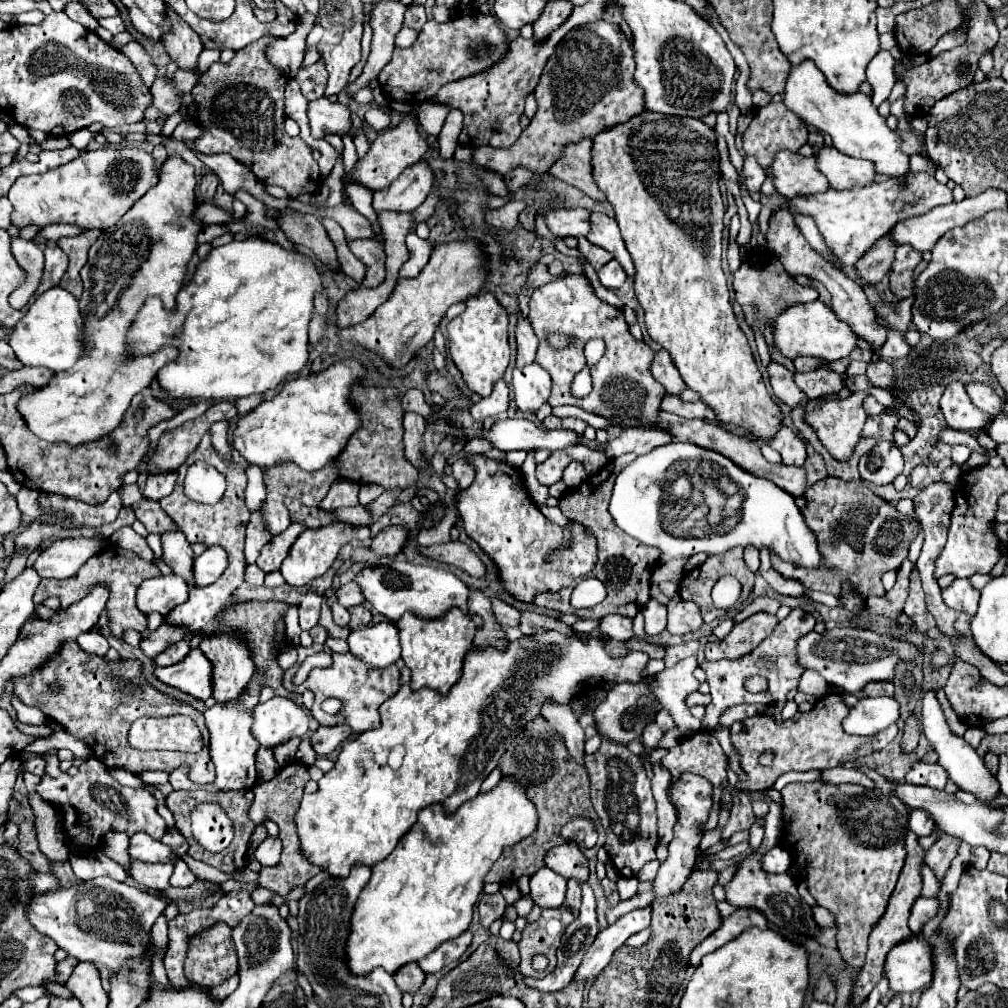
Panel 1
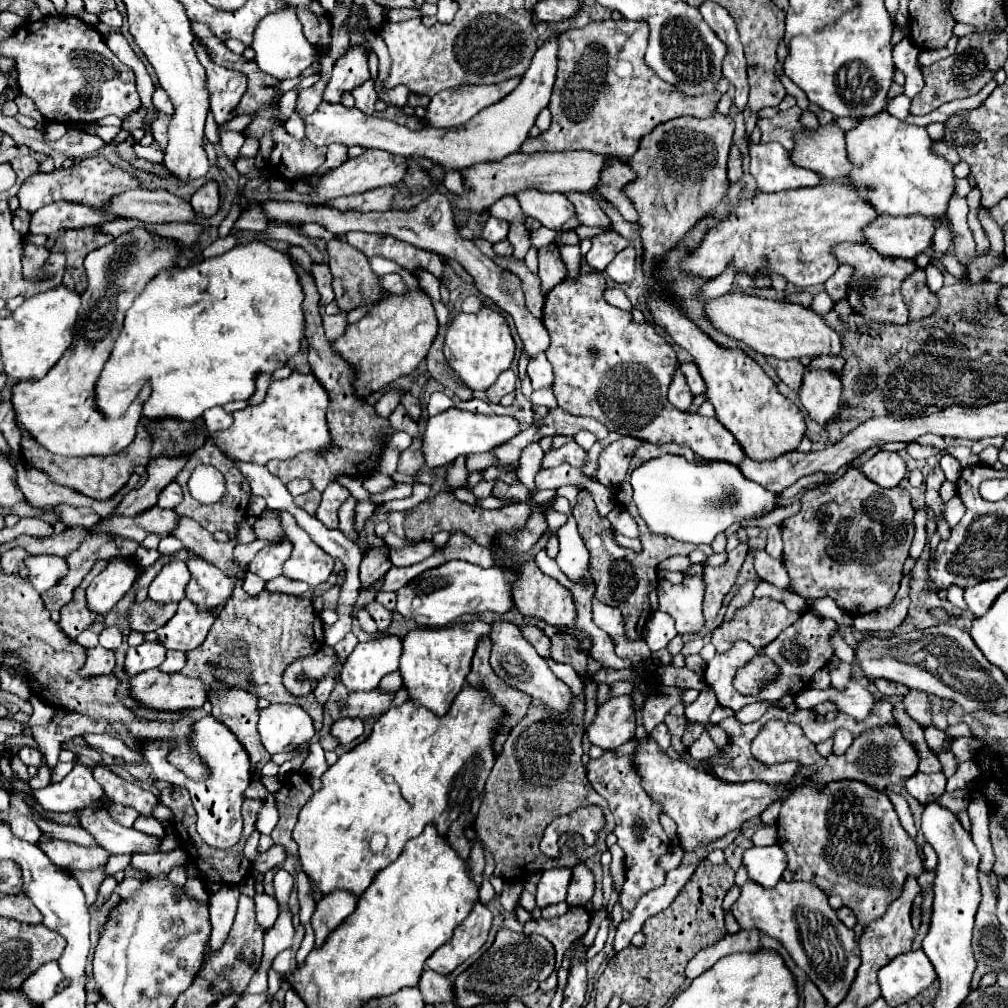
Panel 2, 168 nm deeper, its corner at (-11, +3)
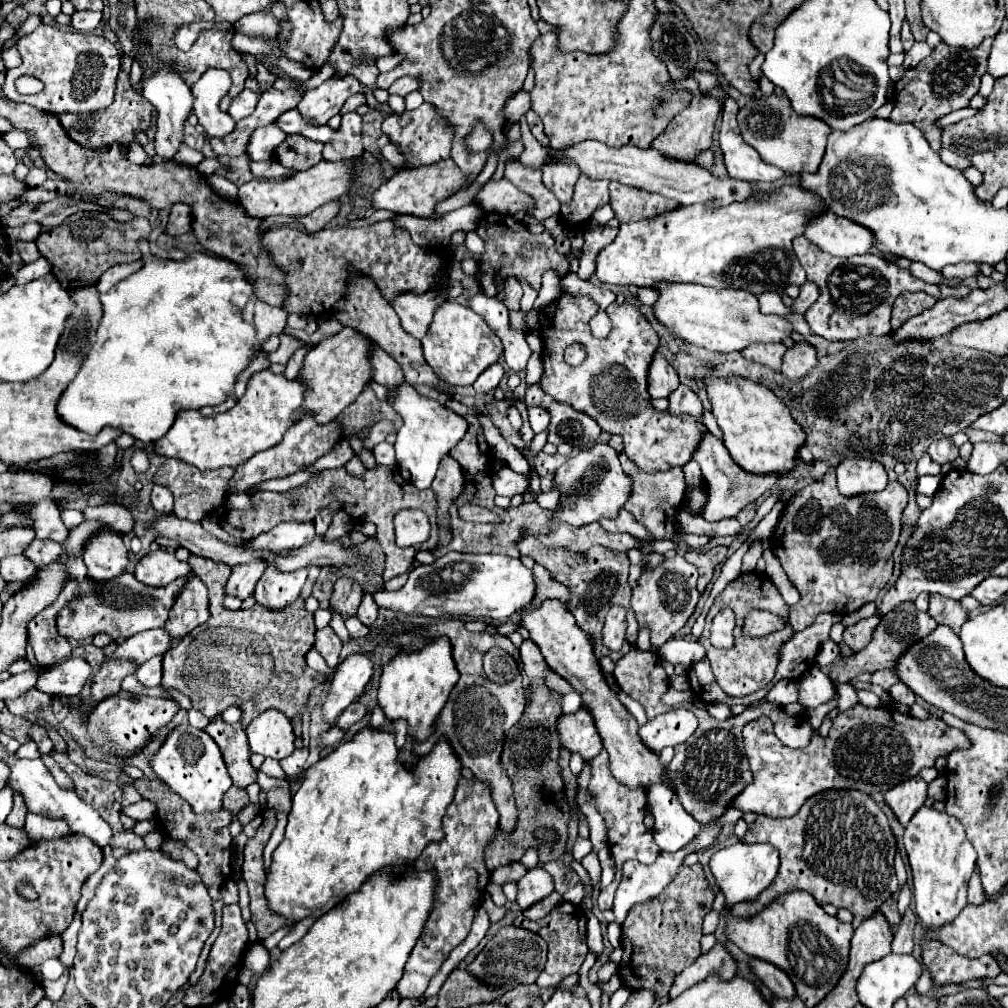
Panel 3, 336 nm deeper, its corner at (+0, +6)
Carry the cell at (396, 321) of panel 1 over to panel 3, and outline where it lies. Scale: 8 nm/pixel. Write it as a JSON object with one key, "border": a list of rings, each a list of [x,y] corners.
{"border":[[[347,326],[339,334],[311,348],[303,358],[303,368],[297,376],[299,382],[305,386],[305,400],[295,416],[295,422],[301,420],[301,416],[313,412],[319,424],[329,424],[339,416],[343,408],[355,402],[363,386],[367,386],[367,382],[373,378],[371,364],[369,364],[369,350],[371,350],[371,342]]]}

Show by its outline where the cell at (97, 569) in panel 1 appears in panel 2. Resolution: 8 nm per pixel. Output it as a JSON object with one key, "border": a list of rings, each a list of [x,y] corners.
{"border":[[[100,559],[94,563],[92,571],[82,579],[80,587],[76,587],[74,591],[74,597],[70,603],[66,603],[62,609],[60,609],[60,621],[58,625],[62,627],[62,631],[68,635],[68,637],[76,637],[80,631],[87,629],[90,624],[95,620],[97,614],[92,613],[87,607],[86,601],[86,589],[90,585],[90,581],[104,571],[104,567],[110,563],[110,559]]]}

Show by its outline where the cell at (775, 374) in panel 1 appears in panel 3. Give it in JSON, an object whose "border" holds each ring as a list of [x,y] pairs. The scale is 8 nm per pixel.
{"border":[[[751,344],[749,348],[741,350],[741,354],[743,354],[747,360],[765,364],[765,366],[769,366],[771,370],[779,372],[779,370],[781,370],[781,358],[783,358],[785,350],[787,350],[787,348],[785,348],[783,344]]]}

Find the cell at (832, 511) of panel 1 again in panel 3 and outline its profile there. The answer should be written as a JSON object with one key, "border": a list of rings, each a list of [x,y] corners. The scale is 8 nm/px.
{"border":[[[829,468],[821,480],[797,492],[793,502],[783,510],[771,536],[771,550],[779,558],[791,584],[801,592],[801,600],[789,608],[787,618],[764,610],[749,612],[743,620],[743,636],[761,638],[787,624],[799,632],[821,612],[845,616],[873,602],[891,578],[891,556],[899,540],[905,506],[907,490],[899,482],[889,482],[883,492],[843,498],[835,486],[835,468]]]}

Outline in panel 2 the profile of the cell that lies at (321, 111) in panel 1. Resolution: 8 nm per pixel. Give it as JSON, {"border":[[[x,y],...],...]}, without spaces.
{"border":[[[560,31],[550,35],[542,47],[538,47],[532,65],[524,73],[520,85],[506,95],[502,101],[498,101],[492,107],[486,107],[480,111],[468,125],[456,127],[456,129],[420,129],[420,131],[410,131],[404,125],[398,125],[396,121],[380,119],[374,115],[364,115],[356,107],[344,107],[342,103],[328,103],[324,101],[312,115],[308,115],[306,121],[306,137],[314,145],[332,145],[340,143],[346,147],[360,145],[364,149],[376,147],[376,149],[386,149],[396,155],[418,155],[418,157],[428,157],[434,163],[446,165],[448,169],[464,169],[476,163],[484,161],[496,161],[504,159],[510,153],[516,153],[520,145],[526,141],[530,127],[534,125],[538,113],[548,105],[550,93],[554,87],[554,75],[556,75],[556,51],[558,51],[558,37]]]}

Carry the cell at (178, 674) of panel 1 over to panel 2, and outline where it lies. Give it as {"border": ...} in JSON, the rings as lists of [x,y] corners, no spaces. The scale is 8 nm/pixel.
{"border":[[[158,669],[132,677],[132,695],[146,707],[180,711],[202,707],[208,701],[206,683],[184,673],[164,675]]]}

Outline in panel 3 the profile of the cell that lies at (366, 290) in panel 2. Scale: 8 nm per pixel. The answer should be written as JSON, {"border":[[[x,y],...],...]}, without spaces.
{"border":[[[351,276],[349,280],[349,290],[345,300],[339,300],[333,306],[333,314],[335,318],[343,324],[343,326],[353,326],[359,328],[361,332],[365,332],[367,336],[371,336],[371,340],[377,340],[377,344],[389,354],[393,356],[399,366],[403,368],[405,374],[405,382],[417,386],[417,384],[427,384],[433,390],[439,390],[441,382],[437,380],[437,376],[433,374],[433,370],[429,370],[427,362],[423,360],[423,352],[421,352],[421,342],[413,336],[409,336],[401,324],[399,324],[399,316],[395,314],[393,306],[389,302],[383,300],[381,292],[375,288],[373,280],[367,280],[365,276]]]}

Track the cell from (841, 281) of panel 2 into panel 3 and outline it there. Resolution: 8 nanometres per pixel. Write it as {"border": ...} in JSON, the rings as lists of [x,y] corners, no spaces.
{"border":[[[805,282],[805,284],[801,286],[801,292],[799,292],[797,300],[795,300],[793,306],[791,306],[793,314],[805,314],[805,310],[807,310],[817,298],[819,298],[819,290],[817,290],[817,286],[811,284],[811,282]]]}

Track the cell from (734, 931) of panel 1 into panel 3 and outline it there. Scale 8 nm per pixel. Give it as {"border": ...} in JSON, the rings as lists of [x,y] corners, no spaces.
{"border":[[[715,944],[709,954],[699,956],[691,966],[687,966],[681,974],[677,974],[677,978],[669,990],[669,998],[675,998],[681,992],[685,992],[687,988],[691,988],[693,984],[707,980],[707,976],[711,976],[711,974],[717,974],[721,980],[731,980],[735,974],[735,968],[737,968],[737,964],[731,958],[731,954],[725,950],[725,946]]]}

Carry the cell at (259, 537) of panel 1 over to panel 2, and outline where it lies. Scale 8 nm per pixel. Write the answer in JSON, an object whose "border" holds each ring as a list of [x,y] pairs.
{"border":[[[190,555],[186,565],[192,573],[192,579],[186,587],[186,597],[202,609],[224,605],[232,595],[238,579],[228,579],[218,567],[212,567],[198,555]]]}

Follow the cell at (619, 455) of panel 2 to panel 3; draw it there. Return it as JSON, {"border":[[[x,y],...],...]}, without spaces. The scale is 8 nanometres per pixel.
{"border":[[[595,444],[591,448],[579,450],[571,456],[561,468],[553,474],[553,490],[559,490],[559,504],[553,510],[551,524],[557,526],[561,522],[579,528],[599,518],[617,518],[619,510],[625,508],[625,500],[629,500],[629,492],[633,492],[631,478],[623,472],[615,450],[609,444]]]}

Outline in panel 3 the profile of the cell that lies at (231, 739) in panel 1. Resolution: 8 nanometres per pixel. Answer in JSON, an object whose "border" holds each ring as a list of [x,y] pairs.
{"border":[[[183,724],[175,728],[159,752],[151,760],[153,770],[159,780],[163,780],[175,794],[179,794],[183,800],[187,800],[193,808],[193,812],[217,812],[221,810],[221,798],[231,786],[231,778],[227,774],[225,762],[221,758],[221,752],[215,742],[211,742],[211,736],[205,730],[193,728],[189,724]]]}

